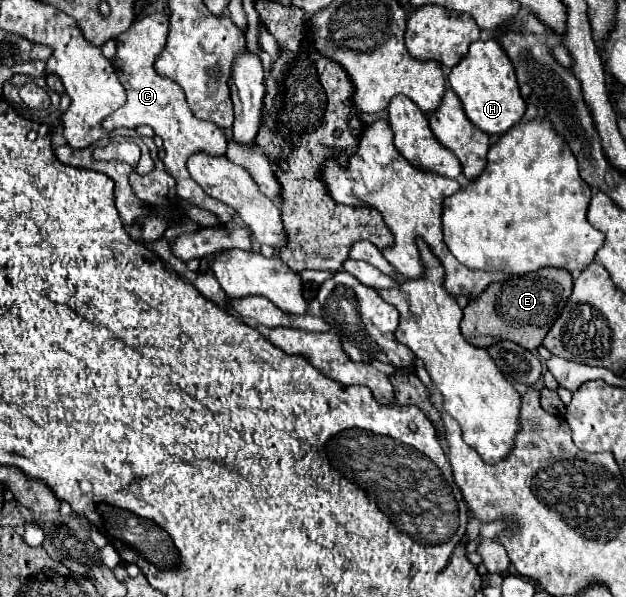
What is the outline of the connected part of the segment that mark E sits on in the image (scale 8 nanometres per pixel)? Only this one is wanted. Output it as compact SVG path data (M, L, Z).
M537 270L533 274L509 276L507 280L493 282L465 306L461 332L473 346L479 348L511 340L527 350L535 350L557 320L557 306L565 306L571 288L573 278L567 270Z

